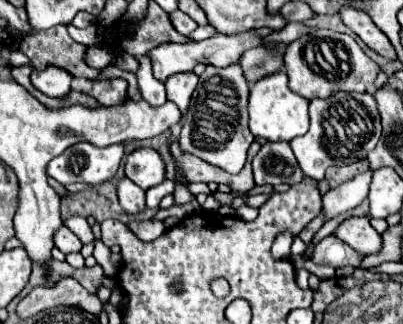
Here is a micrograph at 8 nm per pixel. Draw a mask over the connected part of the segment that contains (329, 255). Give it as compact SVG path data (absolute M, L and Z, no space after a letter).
M336 236L322 238L316 244L316 254L312 256L312 262L316 262L316 264L330 264L334 268L348 266L348 264L352 264L356 268L362 268L362 260L364 260L364 254L356 252L354 248L350 248L348 244L344 244Z

